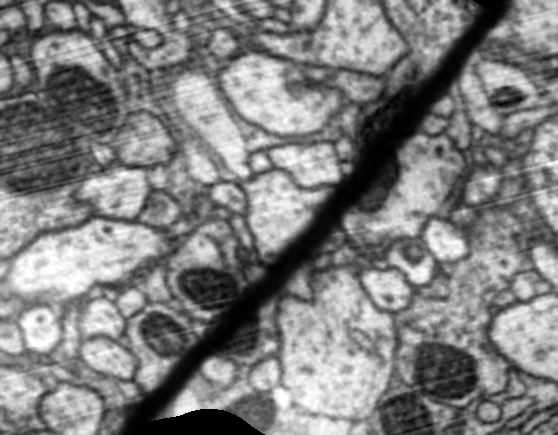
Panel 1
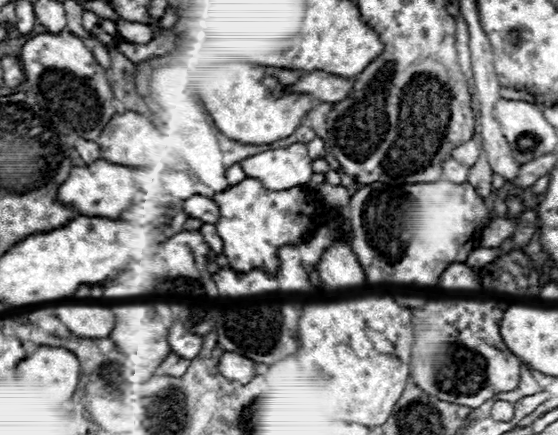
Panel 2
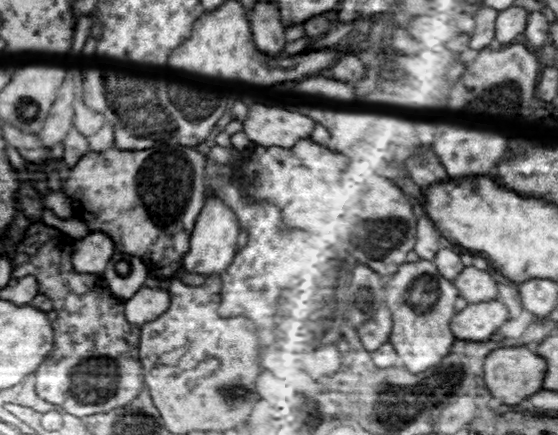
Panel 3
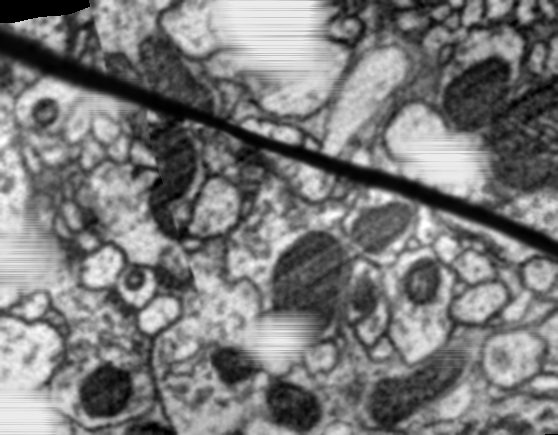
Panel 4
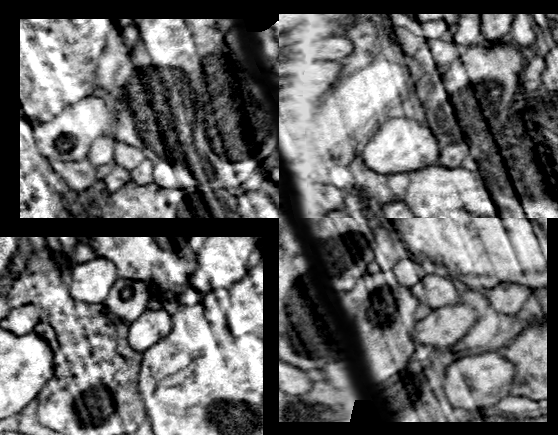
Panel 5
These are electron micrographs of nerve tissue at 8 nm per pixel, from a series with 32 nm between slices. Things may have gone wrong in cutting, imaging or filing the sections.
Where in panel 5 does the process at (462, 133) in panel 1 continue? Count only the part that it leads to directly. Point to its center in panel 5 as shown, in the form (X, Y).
(117, 178)

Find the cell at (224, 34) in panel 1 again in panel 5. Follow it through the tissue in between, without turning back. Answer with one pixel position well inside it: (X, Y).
(335, 47)

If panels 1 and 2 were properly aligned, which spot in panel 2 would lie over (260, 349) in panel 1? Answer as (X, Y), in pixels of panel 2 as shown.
(281, 349)

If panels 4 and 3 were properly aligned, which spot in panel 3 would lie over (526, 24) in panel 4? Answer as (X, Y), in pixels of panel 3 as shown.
(538, 48)

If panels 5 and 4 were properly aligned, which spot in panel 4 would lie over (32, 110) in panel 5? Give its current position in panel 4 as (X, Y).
(18, 75)

